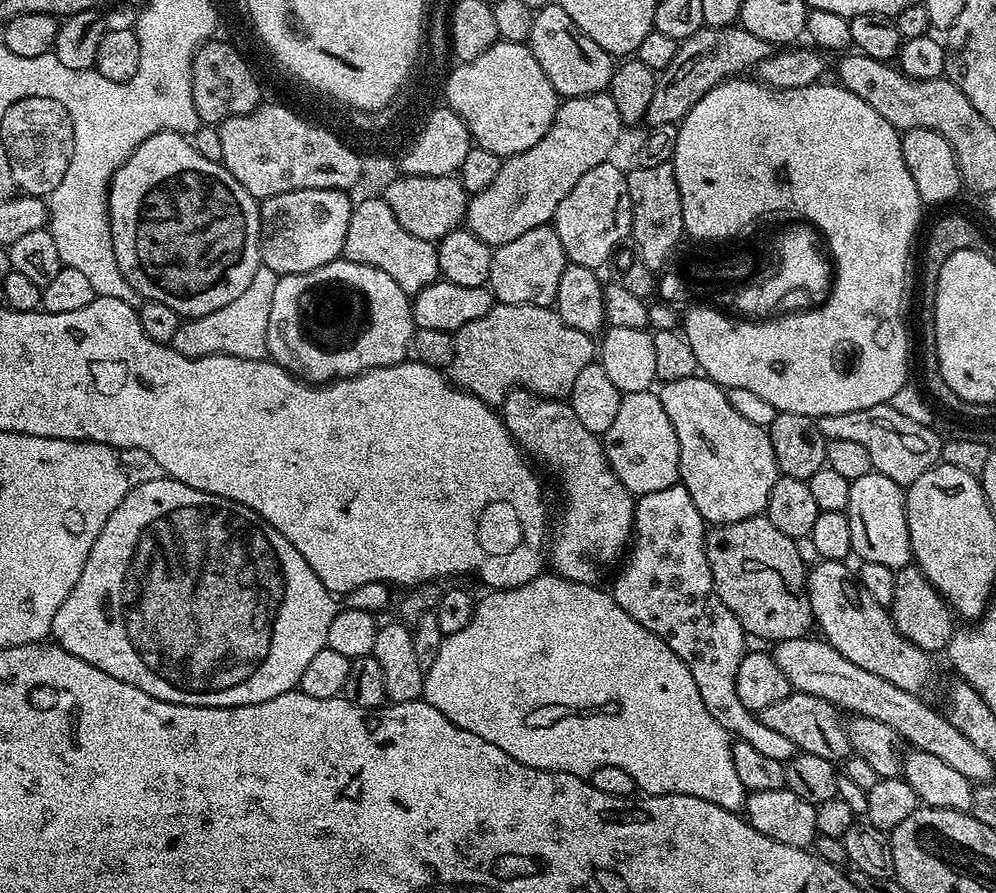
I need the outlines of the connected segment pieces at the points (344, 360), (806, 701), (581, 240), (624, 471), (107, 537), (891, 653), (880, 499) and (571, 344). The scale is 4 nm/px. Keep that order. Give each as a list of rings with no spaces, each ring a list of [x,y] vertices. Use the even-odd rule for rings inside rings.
[[[343,258],[330,261],[328,265],[320,266],[316,270],[310,270],[309,273],[296,273],[290,274],[289,276],[281,275],[277,279],[276,285],[274,286],[274,302],[270,302],[270,322],[268,323],[268,329],[266,330],[266,342],[268,343],[268,356],[278,366],[282,366],[287,372],[291,372],[293,376],[314,385],[327,384],[333,380],[347,380],[350,376],[357,376],[363,372],[369,372],[372,368],[381,368],[382,366],[390,366],[391,364],[401,364],[404,359],[409,355],[412,347],[412,333],[414,331],[414,321],[412,318],[412,300],[410,299],[409,293],[402,290],[402,286],[398,286],[398,282],[394,282],[394,278],[390,278],[390,274],[386,274],[386,270],[378,270],[374,266],[369,264],[359,264],[358,262],[350,262]]]
[[[793,690],[786,698],[766,706],[766,710],[759,712],[758,719],[762,726],[770,726],[770,730],[790,738],[790,742],[794,742],[797,749],[806,754],[818,754],[818,758],[843,762],[852,752],[846,720],[841,709],[822,698],[816,698],[814,694],[802,694]]]
[[[605,162],[594,166],[594,170],[586,170],[586,174],[578,178],[578,186],[558,202],[554,227],[570,264],[603,269],[603,264],[607,260],[609,263],[615,257],[616,249],[629,239],[632,215],[628,178],[625,169],[612,163]]]
[[[655,391],[623,393],[618,414],[610,430],[604,432],[602,443],[614,474],[618,474],[618,482],[622,482],[633,497],[666,490],[666,486],[674,486],[679,481],[678,434],[674,434],[674,426],[670,426],[670,418],[666,418],[666,410],[662,410],[662,402]]]
[[[171,478],[144,480],[133,486],[126,498],[122,498],[118,510],[106,518],[106,526],[102,526],[86,558],[86,566],[82,566],[82,574],[78,582],[74,582],[74,590],[66,594],[66,602],[62,602],[58,614],[54,614],[51,639],[62,650],[74,654],[74,658],[82,658],[82,662],[106,670],[110,678],[138,686],[138,690],[162,702],[195,708],[237,708],[278,698],[278,694],[286,694],[299,685],[306,665],[327,645],[330,622],[334,622],[338,611],[336,600],[337,597],[322,586],[306,558],[302,558],[302,554],[298,554],[298,550],[294,550],[294,546],[290,546],[290,542],[286,542],[286,538],[282,538],[282,534],[278,534],[278,530],[254,510],[221,496],[194,490],[194,486],[186,486]]]
[[[820,560],[807,569],[806,591],[815,627],[818,630],[820,627],[819,635],[838,650],[842,658],[854,662],[854,666],[862,666],[862,670],[870,670],[870,674],[894,682],[901,690],[923,693],[923,688],[932,684],[933,657],[898,634],[891,611],[866,594],[848,566],[843,560]]]
[[[872,471],[863,478],[851,481],[850,502],[850,542],[852,551],[863,562],[878,562],[893,570],[913,563],[912,543],[908,529],[908,501],[905,489],[894,478]]]
[[[493,303],[482,318],[459,328],[452,341],[452,383],[493,406],[503,404],[504,395],[516,388],[525,388],[536,396],[567,397],[582,366],[593,363],[598,352],[597,341],[587,332],[566,326],[555,307],[529,304]]]

